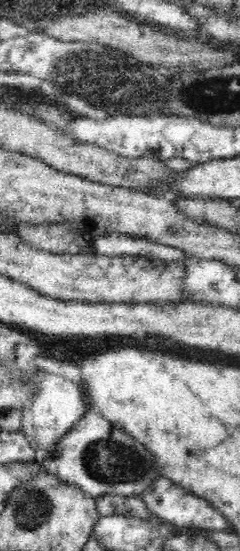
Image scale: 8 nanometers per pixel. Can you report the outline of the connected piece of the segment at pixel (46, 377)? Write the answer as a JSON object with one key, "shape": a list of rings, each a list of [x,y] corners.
{"shape":[[[39,371],[38,385],[34,389],[34,399],[22,409],[21,429],[32,449],[40,454],[54,451],[56,445],[66,437],[77,421],[87,412],[87,401],[81,384],[64,378],[59,374]]]}

